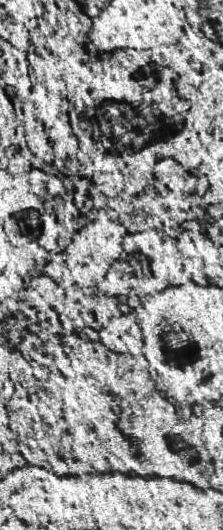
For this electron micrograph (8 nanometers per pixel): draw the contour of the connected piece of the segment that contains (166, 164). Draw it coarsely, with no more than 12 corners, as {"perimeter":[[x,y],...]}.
{"perimeter":[[159,159],[155,175],[169,189],[189,195],[199,177],[175,159]]}

